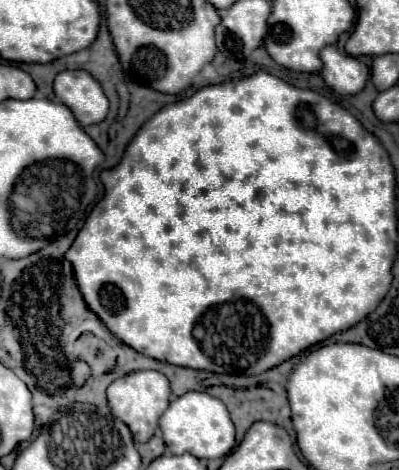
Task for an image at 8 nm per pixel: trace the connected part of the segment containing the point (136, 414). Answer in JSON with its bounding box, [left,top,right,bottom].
[107,371,171,443]

